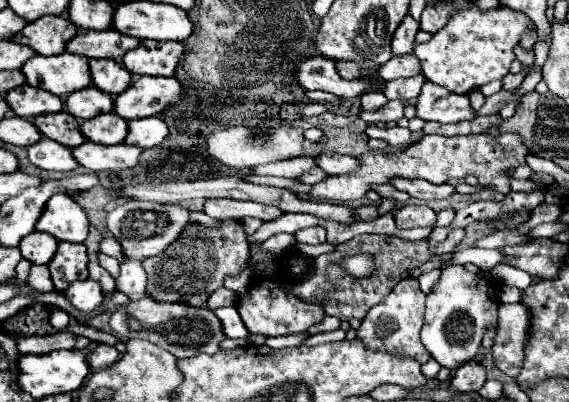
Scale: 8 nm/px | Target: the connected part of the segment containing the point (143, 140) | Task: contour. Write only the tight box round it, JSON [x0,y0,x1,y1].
[124,116,168,150]

